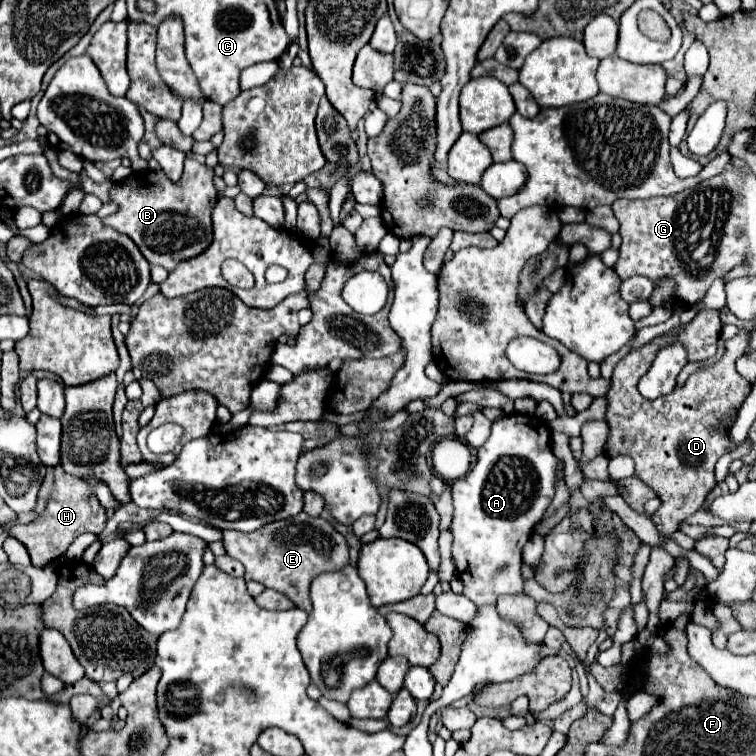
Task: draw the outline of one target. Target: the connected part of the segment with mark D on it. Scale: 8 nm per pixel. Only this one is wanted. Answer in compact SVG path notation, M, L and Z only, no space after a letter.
M701 310L689 324L681 326L677 336L657 336L639 352L629 352L611 376L611 388L607 392L609 438L605 454L609 458L629 456L635 462L635 478L653 488L663 500L661 508L653 514L653 524L663 536L671 536L679 522L701 510L707 494L715 488L715 464L733 446L729 434L729 422L735 422L737 412L751 392L751 384L735 370L735 360L745 354L749 346L751 330L739 330L737 336L727 340L727 352L721 362L707 366L689 376L683 386L675 386L665 398L645 402L641 408L641 396L637 392L637 380L647 372L657 352L669 344L681 344L687 350L689 362L707 360L717 352L717 340L721 334L721 320L717 310Z

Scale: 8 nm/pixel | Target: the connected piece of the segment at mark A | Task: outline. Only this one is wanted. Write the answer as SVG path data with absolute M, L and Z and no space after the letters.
M509 414L509 416L505 416L505 418L497 420L497 422L493 422L489 440L477 450L477 462L475 462L473 470L471 470L467 476L463 476L463 478L459 478L459 480L453 482L453 506L455 506L455 514L453 514L453 522L451 522L451 526L449 526L449 530L453 532L453 558L457 560L457 574L459 574L459 578L461 578L463 584L465 584L463 594L465 594L471 602L475 602L477 606L495 604L497 596L501 596L501 594L517 594L517 592L523 592L523 578L521 578L521 574L519 574L519 568L521 568L521 550L523 550L525 542L529 540L529 536L531 536L535 524L541 520L543 512L545 512L547 506L551 504L551 500L553 500L553 496L555 496L557 482L559 482L557 474L559 474L559 470L561 470L563 466L565 466L565 462L563 462L561 458L557 458L557 456L553 454L553 450L551 450L551 430L549 430L549 426L547 426L545 422L541 422L541 420L535 418L535 416Z

